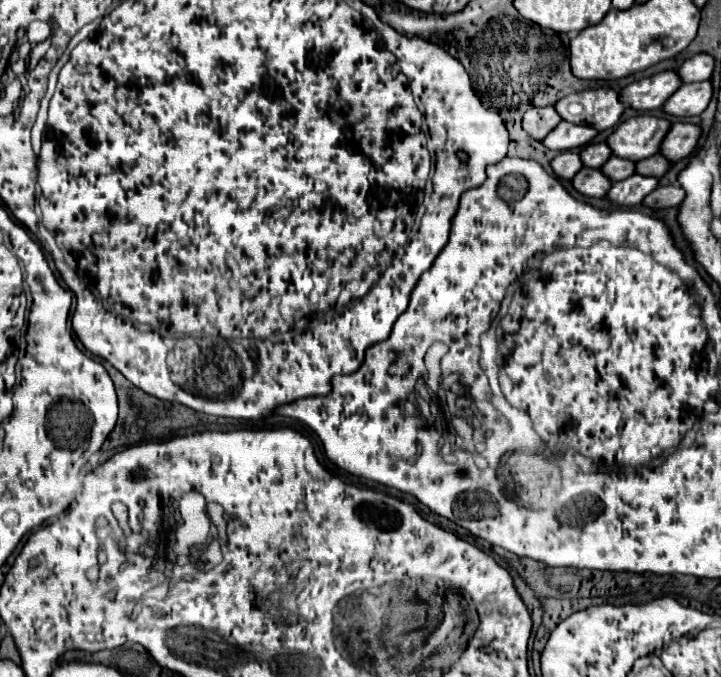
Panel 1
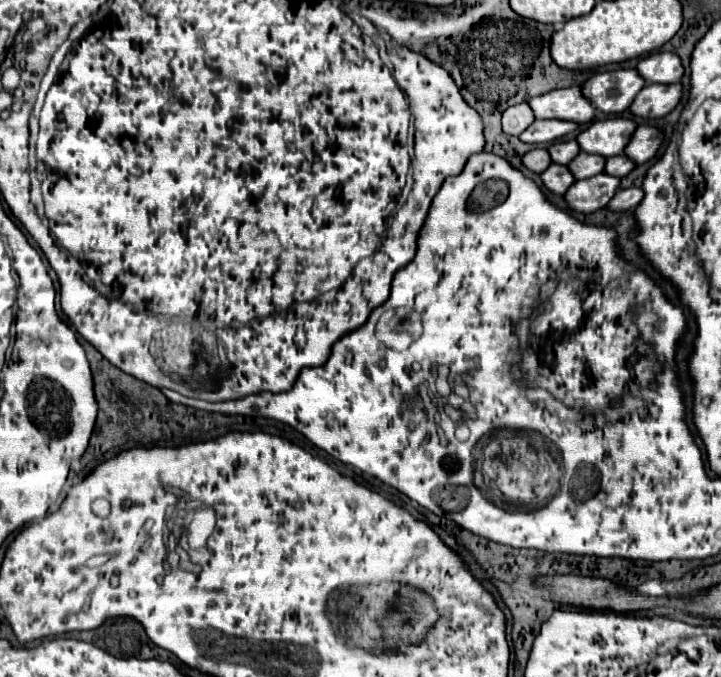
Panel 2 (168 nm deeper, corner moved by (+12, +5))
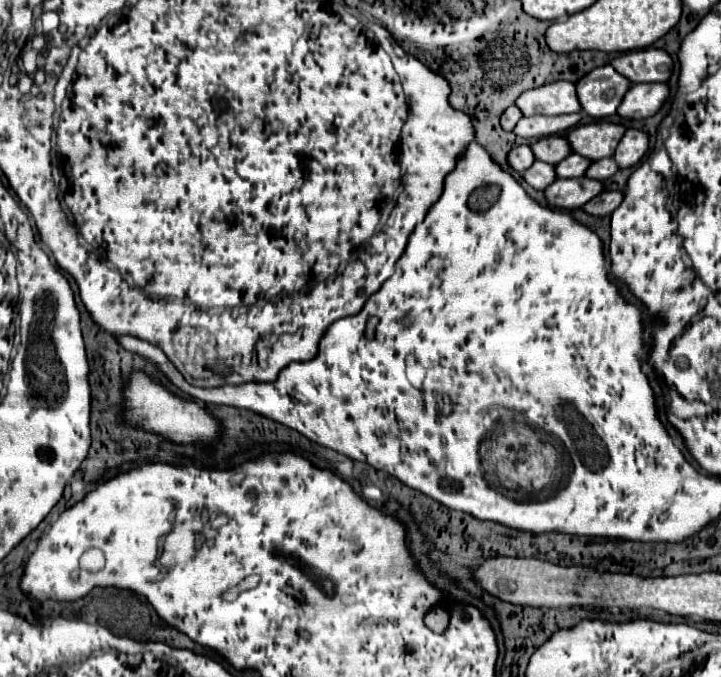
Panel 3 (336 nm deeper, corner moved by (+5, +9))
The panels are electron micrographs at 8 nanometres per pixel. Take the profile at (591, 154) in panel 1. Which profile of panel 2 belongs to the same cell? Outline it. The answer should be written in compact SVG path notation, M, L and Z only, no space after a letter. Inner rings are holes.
M566 140L566 142L556 142L548 148L550 160L556 164L568 164L576 154L580 152L580 148L576 146L574 140Z

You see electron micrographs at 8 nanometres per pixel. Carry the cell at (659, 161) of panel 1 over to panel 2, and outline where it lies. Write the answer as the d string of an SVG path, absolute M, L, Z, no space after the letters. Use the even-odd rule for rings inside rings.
M618 154L618 156L612 156L612 158L606 158L606 166L604 166L604 174L610 174L610 176L618 176L618 178L624 178L630 170L634 168L632 160L628 160L624 154Z

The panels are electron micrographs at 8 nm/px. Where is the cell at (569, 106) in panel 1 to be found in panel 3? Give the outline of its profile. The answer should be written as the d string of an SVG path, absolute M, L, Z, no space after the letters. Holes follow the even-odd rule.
M553 82L535 90L527 90L517 98L515 104L523 110L523 116L555 116L583 112L573 82Z

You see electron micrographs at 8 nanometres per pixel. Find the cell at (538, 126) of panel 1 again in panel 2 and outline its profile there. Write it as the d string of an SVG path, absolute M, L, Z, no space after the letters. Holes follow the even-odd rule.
M526 102L524 104L518 104L518 106L510 106L510 108L506 108L502 112L502 130L506 134L518 136L532 122L534 122L534 116L532 116L532 110L528 110Z

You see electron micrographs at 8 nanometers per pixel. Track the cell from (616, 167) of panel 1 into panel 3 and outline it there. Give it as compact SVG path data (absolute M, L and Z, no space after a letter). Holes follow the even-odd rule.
M573 152L555 166L555 172L559 178L579 178L585 176L587 166L591 166L591 162L587 162L587 158L579 158L579 154Z

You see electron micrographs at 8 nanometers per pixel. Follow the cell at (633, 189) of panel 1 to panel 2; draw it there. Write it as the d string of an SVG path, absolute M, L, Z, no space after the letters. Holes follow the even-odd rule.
M598 174L586 180L574 182L566 194L564 200L574 212L582 214L592 214L608 204L608 200L614 196L618 190L620 178L612 178L608 174Z

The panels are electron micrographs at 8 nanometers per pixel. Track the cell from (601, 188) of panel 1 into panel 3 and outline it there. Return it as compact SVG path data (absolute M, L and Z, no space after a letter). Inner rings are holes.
M535 162L525 174L523 174L525 182L537 190L545 190L545 186L551 186L551 182L557 180L555 174L555 166L545 164L545 162Z

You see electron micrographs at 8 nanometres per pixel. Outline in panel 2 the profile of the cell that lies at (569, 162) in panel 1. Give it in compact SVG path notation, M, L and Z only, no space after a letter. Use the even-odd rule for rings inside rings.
M534 148L534 150L530 150L530 152L526 152L526 154L522 156L522 164L524 164L530 172L540 174L540 172L544 172L544 170L548 168L550 158L548 158L548 152L546 152L544 148Z

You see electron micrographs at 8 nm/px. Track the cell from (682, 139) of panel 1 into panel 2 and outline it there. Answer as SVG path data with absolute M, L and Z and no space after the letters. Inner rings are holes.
M642 124L634 130L628 146L624 148L624 154L636 164L644 164L648 160L652 160L658 152L662 144L662 132L654 126L648 126L648 124Z

